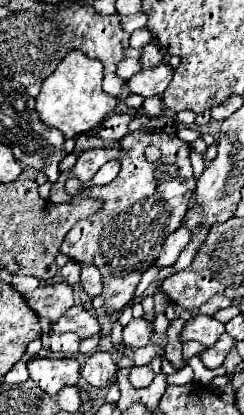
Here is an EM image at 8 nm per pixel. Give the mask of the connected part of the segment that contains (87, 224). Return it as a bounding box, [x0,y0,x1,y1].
[51,129,195,309]

